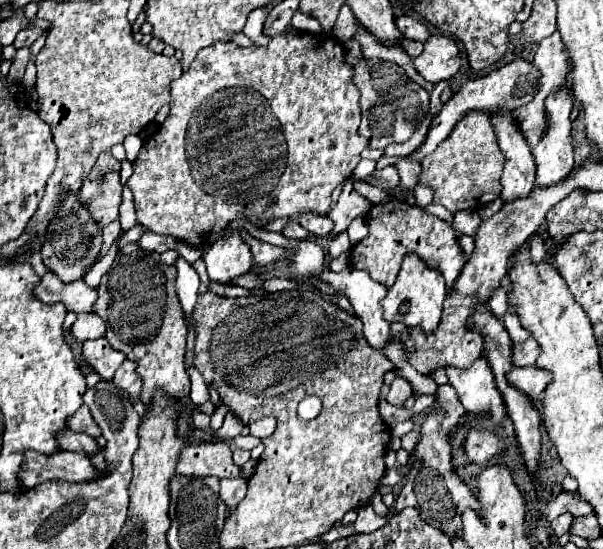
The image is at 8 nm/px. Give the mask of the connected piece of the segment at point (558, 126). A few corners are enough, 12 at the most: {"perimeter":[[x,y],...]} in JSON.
{"perimeter":[[571,82],[545,100],[533,146],[537,186],[565,180],[573,162]]}

